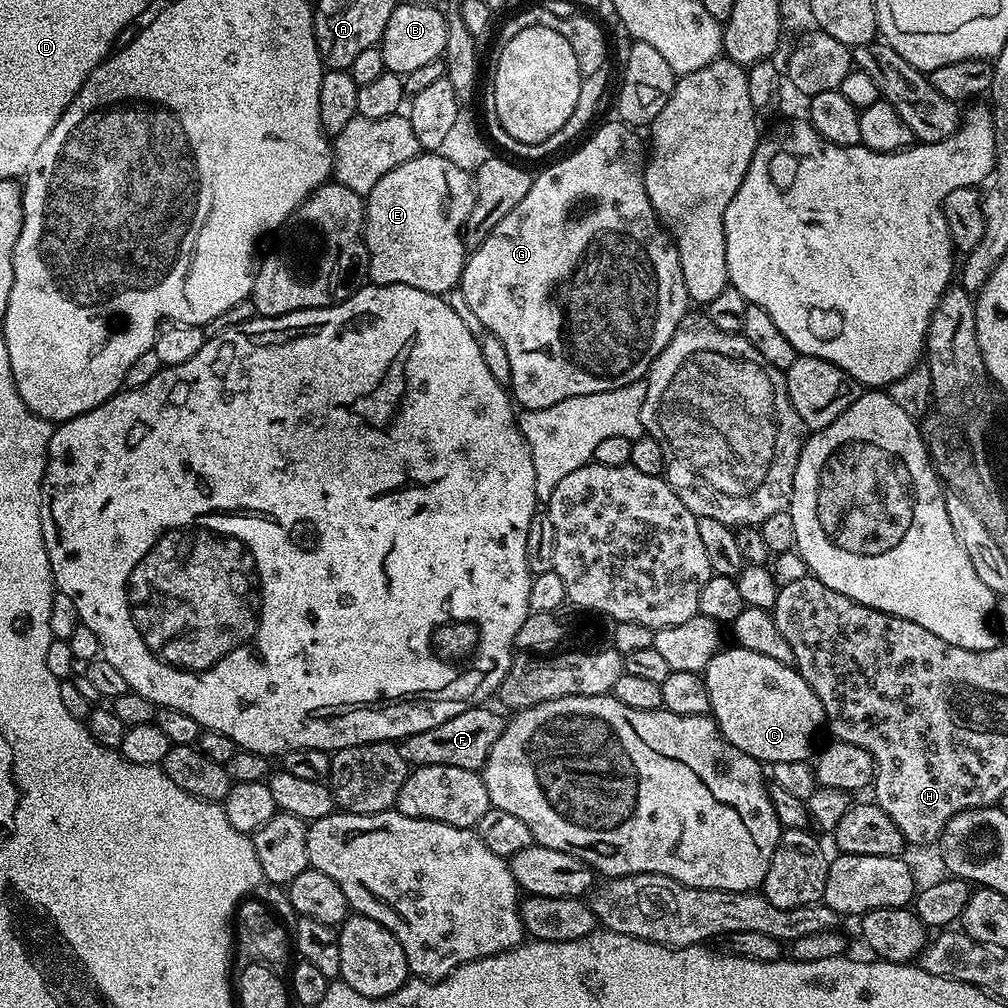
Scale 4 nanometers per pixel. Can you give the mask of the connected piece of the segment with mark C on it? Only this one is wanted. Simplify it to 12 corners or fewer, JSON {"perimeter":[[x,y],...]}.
{"perimeter":[[721,647],[703,670],[720,733],[808,760],[824,707],[791,664]]}

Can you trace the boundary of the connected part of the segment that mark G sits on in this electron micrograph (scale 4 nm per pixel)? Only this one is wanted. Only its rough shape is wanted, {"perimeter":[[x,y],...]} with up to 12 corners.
{"perimeter":[[623,122],[458,290],[524,410],[647,377],[690,299]]}

